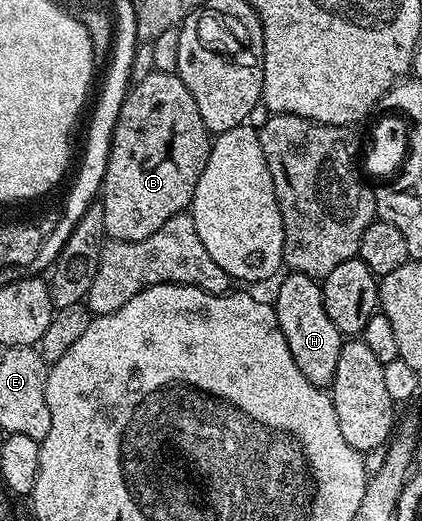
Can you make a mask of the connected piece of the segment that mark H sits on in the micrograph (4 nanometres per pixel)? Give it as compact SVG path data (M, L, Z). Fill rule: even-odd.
M286 273L286 278L277 286L277 299L271 305L279 320L279 328L287 340L287 348L291 348L291 356L295 356L295 364L299 364L299 372L311 380L311 384L322 388L332 387L335 380L335 367L339 364L339 352L343 335L335 324L331 324L331 316L327 316L327 308L323 304L321 282L306 274Z

